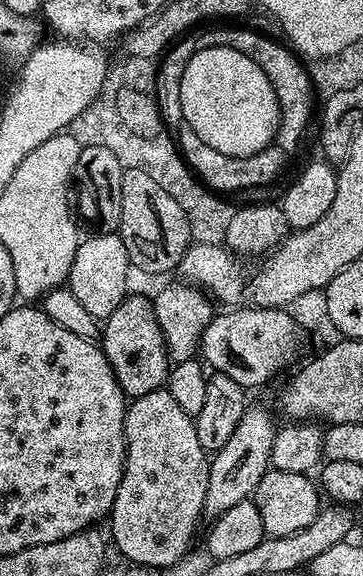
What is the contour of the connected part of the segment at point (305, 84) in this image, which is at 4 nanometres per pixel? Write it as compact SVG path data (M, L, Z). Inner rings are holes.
M217 27L214 31L203 32L195 41L195 47L196 49L212 47L239 49L239 53L247 53L247 57L251 57L251 61L255 61L255 65L259 65L259 69L267 73L267 81L271 81L271 89L275 89L275 97L279 101L279 125L275 143L286 153L293 153L293 150L304 141L305 134L309 131L309 122L314 122L315 90L305 64L284 42L281 43L276 43L275 40L268 39L257 31L248 31L245 27Z

